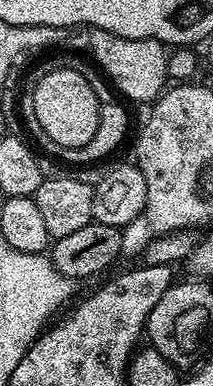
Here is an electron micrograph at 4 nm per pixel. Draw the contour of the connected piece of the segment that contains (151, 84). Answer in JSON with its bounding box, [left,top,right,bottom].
[87,29,170,105]

